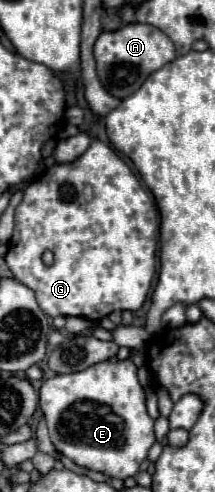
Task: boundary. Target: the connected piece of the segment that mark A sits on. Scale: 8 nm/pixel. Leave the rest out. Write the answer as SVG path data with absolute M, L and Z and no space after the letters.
M125 24L121 28L117 28L115 32L103 30L93 44L93 56L97 62L97 74L99 74L99 80L103 82L103 88L111 96L123 100L123 98L131 96L133 92L137 92L139 86L145 82L145 78L153 70L159 70L163 64L167 64L175 58L175 46L155 26Z

